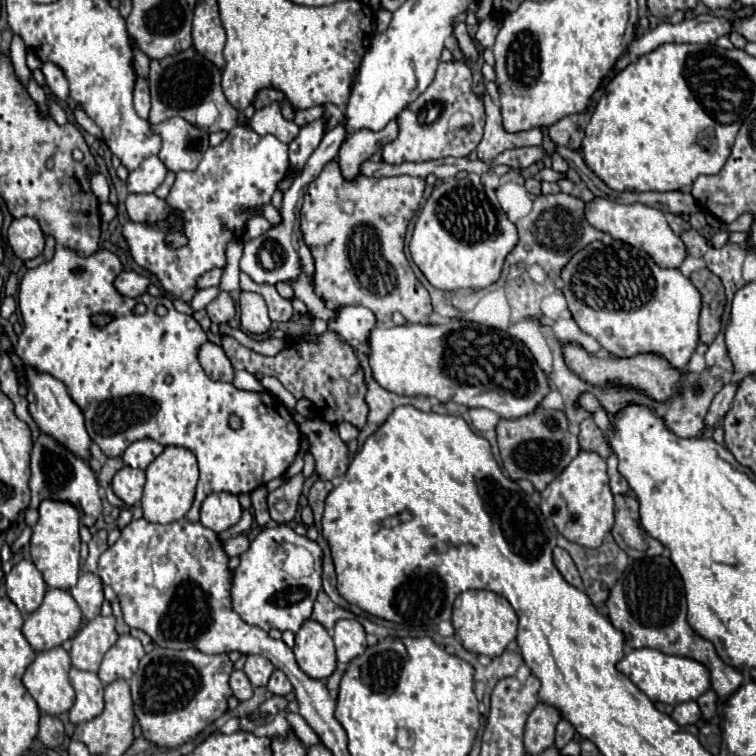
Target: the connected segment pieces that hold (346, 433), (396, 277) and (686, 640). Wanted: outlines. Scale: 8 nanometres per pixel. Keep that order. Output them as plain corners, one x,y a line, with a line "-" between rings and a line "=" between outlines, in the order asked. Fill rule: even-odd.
342,422
342,424
338,426
338,432
340,432
340,438
342,438
344,442
350,442
350,440
354,440
354,438
360,434
360,430
358,430
354,424
348,424
348,422
=
336,160
328,162
328,166
324,166
324,170
320,172
320,176
316,180
310,182
308,190
306,190
306,196
304,196
304,206
302,206
302,212
300,212
300,230
302,230
302,238
304,238
304,244
310,248
312,252
312,258
314,258
314,294
324,302
324,306
328,310
340,310
340,308
346,308
346,306
366,306
370,308
378,322
384,324
388,320
392,320
392,314
394,312
400,312
410,324
412,322
418,322
418,324
428,324
428,316
432,314
432,302
430,302
430,294
428,290
418,282
418,278
414,276
412,268
410,268
410,262
406,260
406,254
404,254
404,236
406,236
406,228
408,228
408,220
418,212
420,208
420,200
424,196
424,186
426,186
426,180
424,178
412,178
412,176
392,176
392,178
366,178
366,176
360,176
356,178
356,182
344,182
344,178
340,178
340,168
336,166
-
342,202
354,202
354,210
348,214
342,210
=
668,552
634,560
620,580
610,588
610,596
604,604
610,622
626,634
630,648
656,648
664,654
688,656
696,662
702,662
712,674
712,690
718,694
720,702
724,702
736,688
744,684
744,676
738,668
728,666
716,654
712,642
696,634
686,622
686,598
682,578
672,564

